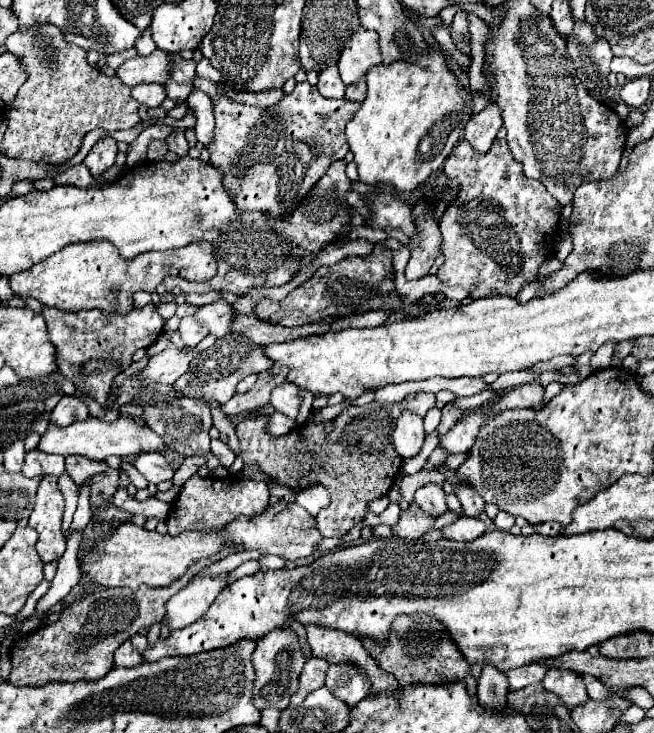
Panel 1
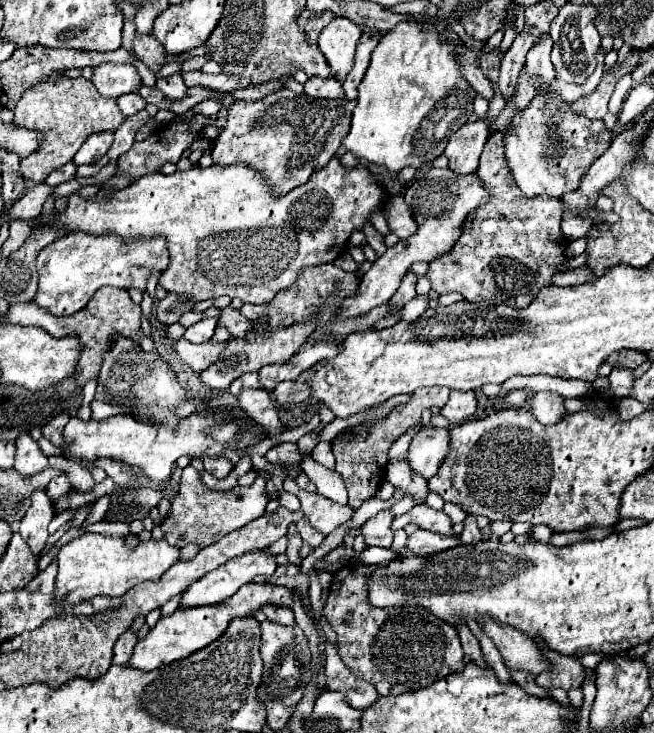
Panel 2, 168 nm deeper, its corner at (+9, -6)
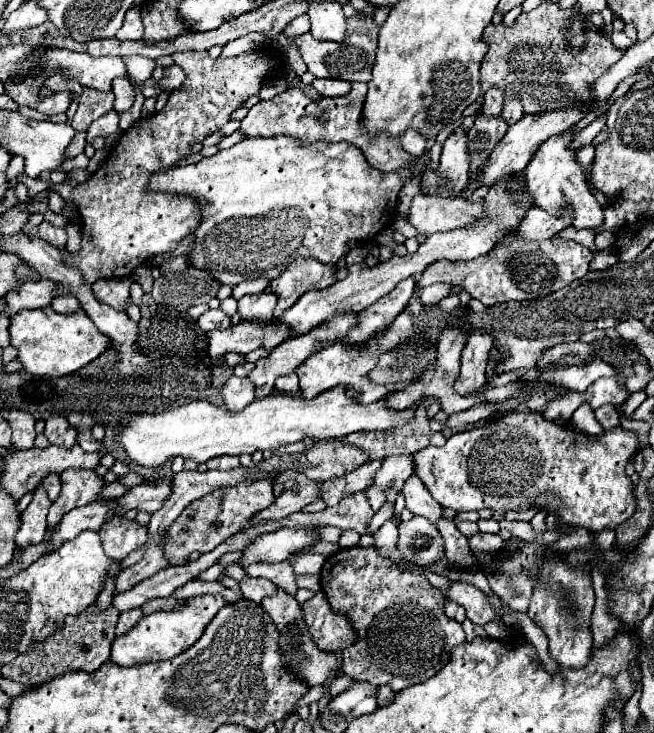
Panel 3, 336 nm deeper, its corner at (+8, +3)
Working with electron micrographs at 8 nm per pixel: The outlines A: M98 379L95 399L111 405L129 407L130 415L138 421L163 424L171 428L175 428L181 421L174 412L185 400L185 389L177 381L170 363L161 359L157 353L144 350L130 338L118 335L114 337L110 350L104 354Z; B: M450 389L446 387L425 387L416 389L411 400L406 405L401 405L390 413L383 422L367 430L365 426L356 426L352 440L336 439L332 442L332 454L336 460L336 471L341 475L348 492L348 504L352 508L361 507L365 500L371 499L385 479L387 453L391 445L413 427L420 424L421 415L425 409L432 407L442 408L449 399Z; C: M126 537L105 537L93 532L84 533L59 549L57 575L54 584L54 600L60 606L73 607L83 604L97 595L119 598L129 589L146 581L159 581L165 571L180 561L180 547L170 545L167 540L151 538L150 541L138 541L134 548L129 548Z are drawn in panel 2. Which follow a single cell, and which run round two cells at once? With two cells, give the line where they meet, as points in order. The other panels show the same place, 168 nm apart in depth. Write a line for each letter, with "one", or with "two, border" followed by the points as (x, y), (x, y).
A: one
B: one
C: one

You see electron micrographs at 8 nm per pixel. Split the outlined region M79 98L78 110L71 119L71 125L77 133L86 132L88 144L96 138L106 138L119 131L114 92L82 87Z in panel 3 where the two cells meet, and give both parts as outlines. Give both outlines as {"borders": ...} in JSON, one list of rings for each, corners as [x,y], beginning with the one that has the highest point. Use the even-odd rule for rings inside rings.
{"borders":[[[[82,87],[79,98],[78,110],[71,119],[72,128],[77,133],[88,131],[91,122],[114,111],[115,95],[112,91]]],[[[111,111],[104,116],[97,118],[94,122],[91,122],[88,131],[86,131],[86,142],[92,144],[92,140],[96,138],[106,138],[111,134],[119,131],[119,115],[118,112]]]]}

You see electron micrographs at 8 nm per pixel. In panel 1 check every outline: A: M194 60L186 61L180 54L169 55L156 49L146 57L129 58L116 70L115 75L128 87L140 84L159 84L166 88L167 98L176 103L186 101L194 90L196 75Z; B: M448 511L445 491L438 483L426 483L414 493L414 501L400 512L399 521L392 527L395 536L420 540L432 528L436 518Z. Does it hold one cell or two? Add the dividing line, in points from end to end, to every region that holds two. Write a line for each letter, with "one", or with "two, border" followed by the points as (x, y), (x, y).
A: two, border (171, 55), (170, 58), (173, 66), (165, 85)
B: two, border (414, 501), (425, 511), (435, 518)

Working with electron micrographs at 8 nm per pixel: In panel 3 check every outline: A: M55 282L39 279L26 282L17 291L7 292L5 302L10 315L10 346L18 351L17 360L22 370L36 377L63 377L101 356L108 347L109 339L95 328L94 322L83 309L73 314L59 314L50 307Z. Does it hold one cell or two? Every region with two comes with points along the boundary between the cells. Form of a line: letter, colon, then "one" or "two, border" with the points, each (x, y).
A: two, border (49, 306), (20, 309), (10, 317)

